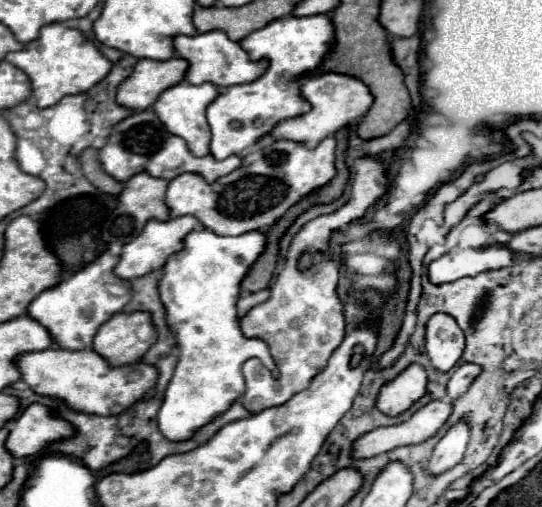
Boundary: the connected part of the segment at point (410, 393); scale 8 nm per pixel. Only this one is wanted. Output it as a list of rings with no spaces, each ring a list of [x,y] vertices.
[[[410,364],[380,388],[376,408],[388,416],[398,416],[426,394],[426,384],[426,370],[420,364]]]

